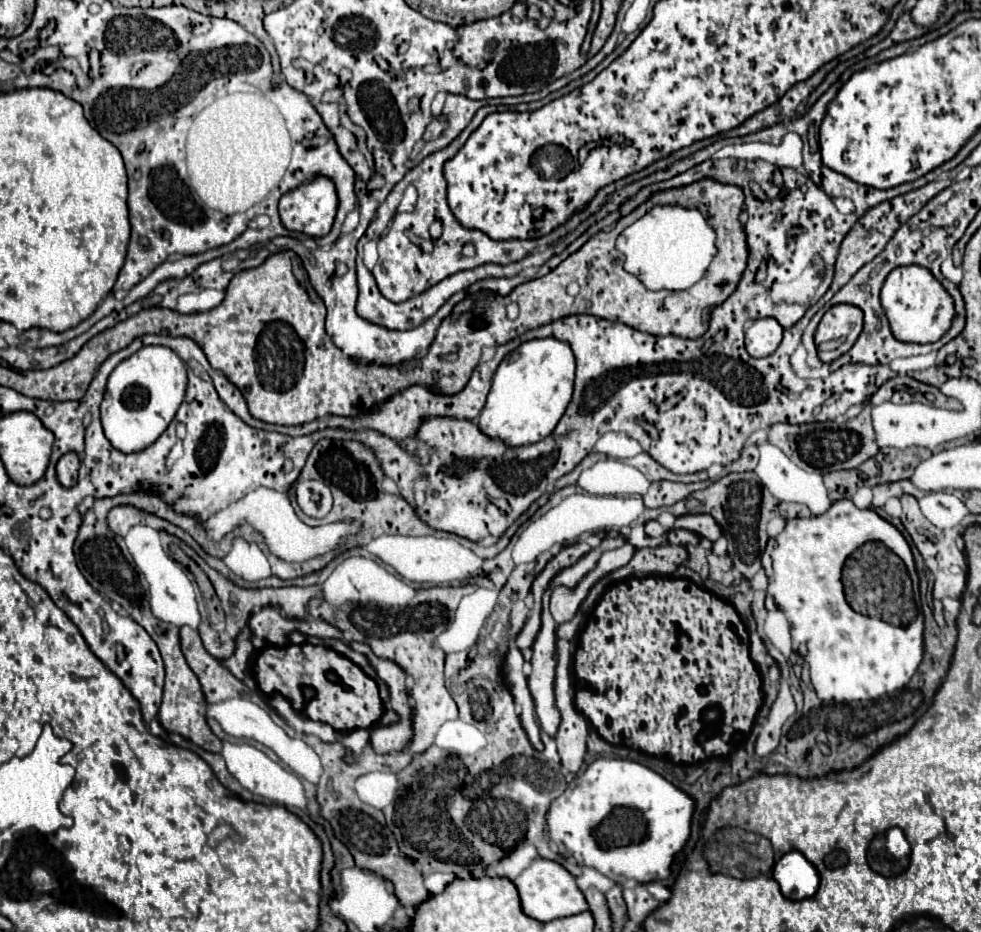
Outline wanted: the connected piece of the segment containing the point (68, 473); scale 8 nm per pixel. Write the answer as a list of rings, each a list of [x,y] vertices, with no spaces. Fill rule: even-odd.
[[[74,452],[64,454],[58,464],[56,464],[56,476],[64,488],[72,488],[78,480],[78,468],[80,468],[80,458]]]

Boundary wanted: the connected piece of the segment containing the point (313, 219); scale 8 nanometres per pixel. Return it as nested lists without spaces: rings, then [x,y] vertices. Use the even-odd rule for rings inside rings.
[[[318,176],[310,182],[304,182],[302,186],[290,190],[288,194],[284,194],[280,198],[280,220],[288,230],[302,232],[306,236],[326,236],[332,228],[336,208],[338,208],[338,196],[336,196],[334,184],[328,178]]]

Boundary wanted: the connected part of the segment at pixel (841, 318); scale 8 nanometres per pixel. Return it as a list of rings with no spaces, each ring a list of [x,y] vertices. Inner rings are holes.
[[[850,304],[832,306],[820,320],[814,342],[818,358],[826,364],[846,354],[862,332],[862,310]]]

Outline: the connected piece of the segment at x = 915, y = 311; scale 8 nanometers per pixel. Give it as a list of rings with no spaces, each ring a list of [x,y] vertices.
[[[898,266],[894,268],[880,290],[880,302],[888,316],[892,334],[900,342],[928,344],[936,342],[950,330],[954,320],[952,296],[942,288],[942,284],[932,276],[930,270],[922,266]]]

